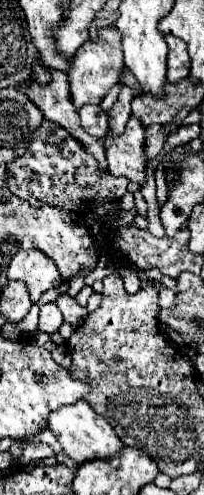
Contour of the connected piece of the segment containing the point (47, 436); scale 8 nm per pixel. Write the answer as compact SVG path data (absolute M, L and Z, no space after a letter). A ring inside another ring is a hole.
M49 429L40 432L36 437L33 437L32 439L23 440L23 441L33 444L46 443L52 447L55 454L58 454L58 451L60 452L62 450L57 438L53 435L53 433Z

